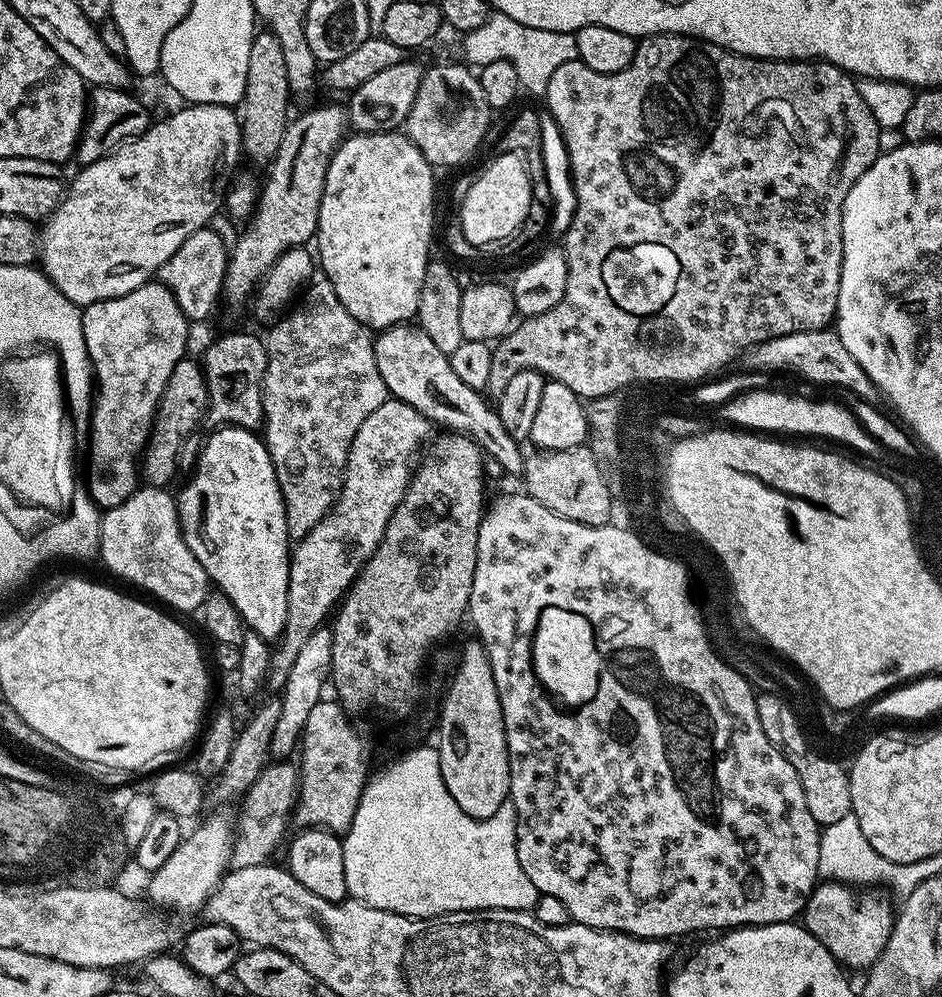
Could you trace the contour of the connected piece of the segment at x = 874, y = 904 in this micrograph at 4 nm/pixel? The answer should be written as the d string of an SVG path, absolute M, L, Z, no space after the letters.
M839 882L817 883L802 913L802 923L826 950L845 969L871 968L880 957L881 950L892 933L894 908L888 905L887 895L879 896L876 890L857 890Z

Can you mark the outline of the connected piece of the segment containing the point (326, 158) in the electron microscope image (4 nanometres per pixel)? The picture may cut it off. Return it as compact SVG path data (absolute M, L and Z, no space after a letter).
M343 103L320 104L297 120L289 119L286 134L282 134L282 146L278 146L278 154L267 165L268 177L264 188L262 184L259 189L256 207L247 221L248 229L241 231L231 245L222 293L225 301L247 301L253 295L254 285L283 252L305 247L315 237L326 170L349 128L348 109Z

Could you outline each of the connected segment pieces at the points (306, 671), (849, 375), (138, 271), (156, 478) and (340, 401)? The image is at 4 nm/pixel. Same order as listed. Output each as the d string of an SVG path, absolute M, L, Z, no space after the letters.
M321 626L314 630L314 634L310 634L310 638L306 638L302 650L298 650L298 659L294 661L294 666L290 666L290 674L286 674L283 688L279 689L281 709L269 744L269 753L277 761L287 761L291 757L288 755L291 752L293 755L299 749L306 717L310 715L310 710L314 710L314 706L318 706L320 700L325 699L324 687L329 687L332 674L332 633L331 627Z
M828 326L818 330L802 330L794 334L770 338L748 349L747 360L749 369L760 369L763 372L775 374L793 372L794 375L801 376L812 384L832 384L833 389L845 387L846 390L853 391L858 398L867 402L881 399L880 392L874 386L874 382L870 382L866 370L862 370L862 366L854 362L854 357L851 356L850 350L846 350L840 335Z
M188 104L180 107L184 108L170 113L165 120L160 120L157 124L156 121L149 123L148 129L142 135L128 140L114 149L110 155L102 157L93 164L83 165L79 169L81 172L73 180L71 177L59 206L43 221L38 232L38 264L48 280L54 282L54 286L58 286L58 290L62 290L62 294L70 298L70 302L87 306L94 302L118 298L122 294L130 294L130 290L138 290L138 286L149 283L159 273L162 265L171 258L174 250L178 250L178 246L182 246L182 242L186 242L186 238L190 238L190 234L209 227L212 216L221 211L222 196L216 191L219 188L224 190L229 187L228 175L231 174L232 167L242 160L244 134L241 117L235 107L227 108L221 104Z
M185 358L174 366L170 382L160 399L156 418L152 423L152 432L148 435L148 444L140 461L140 475L143 483L150 488L168 488L176 472L181 471L180 456L186 450L189 440L197 435L196 427L202 424L208 411L208 383L203 363L199 359Z
M320 278L309 283L295 307L285 312L269 328L272 329L269 330L268 336L266 335L264 340L264 345L268 351L268 361L266 362L266 378L264 379L264 393L262 394L262 406L264 407L262 439L264 445L268 448L270 458L274 462L278 486L282 490L289 537L298 542L303 536L310 534L310 530L314 530L314 526L318 526L318 522L322 522L322 518L332 508L332 504L336 501L336 496L340 492L340 487L344 485L344 467L350 454L350 442L354 442L354 434L358 434L358 426L362 426L362 422L366 422L366 417L373 410L378 410L378 406L382 406L384 400L389 399L388 387L386 382L382 382L382 374L378 374L378 362L374 358L373 333L363 324L357 322L346 310L346 306L342 306L342 302L338 298L338 294L334 294L334 286L329 280Z

